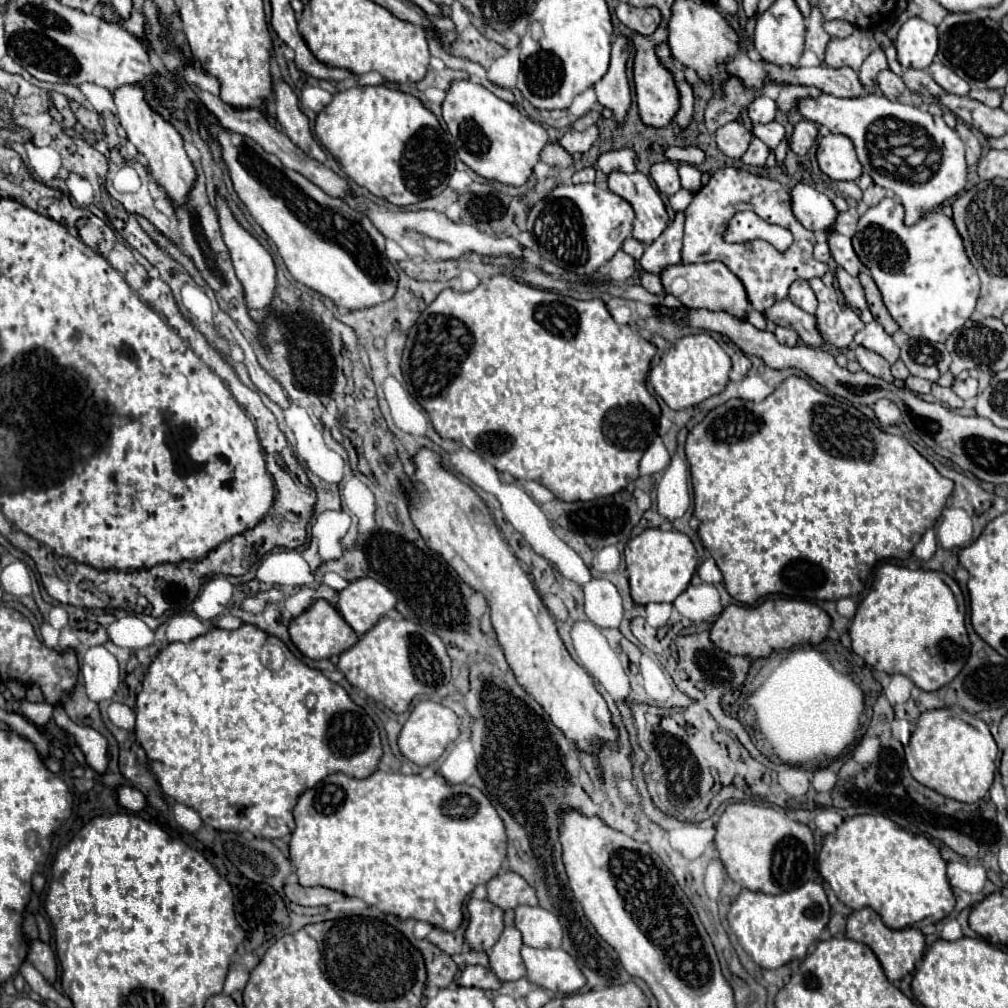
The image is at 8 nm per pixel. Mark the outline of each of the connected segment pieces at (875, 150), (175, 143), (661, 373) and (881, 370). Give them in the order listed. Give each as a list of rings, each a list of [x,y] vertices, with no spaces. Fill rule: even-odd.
[[[820,94],[818,98],[798,100],[796,112],[810,122],[826,126],[832,134],[844,134],[852,140],[864,172],[872,176],[874,184],[892,190],[902,200],[902,206],[906,210],[906,226],[916,224],[924,216],[924,212],[940,206],[944,200],[954,198],[966,188],[968,166],[964,158],[964,142],[952,128],[946,126],[940,116],[932,116],[914,106],[892,102],[886,96],[874,94],[866,94],[860,98],[836,98],[832,94]],[[896,146],[912,146],[924,150],[924,164],[912,168],[908,176],[898,176],[896,172],[900,170],[886,160],[890,150]]]
[[[126,84],[116,88],[114,104],[116,104],[116,116],[122,128],[126,130],[128,140],[138,148],[138,152],[146,156],[150,174],[158,180],[160,186],[166,188],[166,194],[174,204],[184,204],[192,184],[196,182],[196,170],[184,150],[184,140],[178,134],[178,130],[170,122],[166,122],[156,110],[150,108],[150,104],[144,98],[142,84]]]
[[[700,332],[696,336],[680,338],[662,356],[660,364],[650,372],[650,384],[672,410],[684,410],[688,406],[704,402],[714,394],[720,394],[728,384],[730,368],[732,368],[730,356],[720,348],[720,344],[708,332]]]
[[[856,346],[854,352],[856,352],[856,360],[860,362],[862,370],[866,370],[868,374],[872,374],[876,378],[894,382],[894,378],[890,374],[890,364],[880,354],[876,354],[876,352],[872,352],[872,350],[864,348],[864,346]]]

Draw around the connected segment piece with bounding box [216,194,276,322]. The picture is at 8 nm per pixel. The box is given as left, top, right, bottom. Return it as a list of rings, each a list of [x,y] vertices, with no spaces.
[[[216,194],[216,214],[218,214],[218,222],[220,222],[220,234],[224,244],[230,250],[230,258],[234,260],[234,270],[238,280],[244,284],[244,292],[246,292],[246,304],[250,308],[250,314],[256,322],[262,322],[264,316],[268,314],[268,304],[272,302],[274,296],[274,288],[276,288],[276,268],[274,268],[274,260],[270,256],[270,252],[250,234],[246,232],[240,222],[234,218],[234,214],[230,212],[226,200]]]

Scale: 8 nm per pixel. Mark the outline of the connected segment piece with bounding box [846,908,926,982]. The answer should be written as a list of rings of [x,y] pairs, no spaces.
[[[862,908],[858,912],[852,912],[848,916],[848,926],[846,926],[846,936],[850,940],[862,942],[866,946],[872,948],[872,952],[878,956],[886,976],[890,982],[902,980],[906,974],[910,974],[916,966],[916,960],[924,954],[926,942],[924,942],[924,934],[918,928],[904,928],[904,930],[892,930],[888,928],[882,918],[872,910],[872,908]]]

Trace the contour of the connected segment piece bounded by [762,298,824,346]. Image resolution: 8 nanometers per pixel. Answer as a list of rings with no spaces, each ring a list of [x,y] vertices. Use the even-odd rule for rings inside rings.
[[[788,298],[776,302],[772,308],[768,308],[768,312],[762,312],[762,316],[766,320],[772,320],[778,326],[784,328],[792,328],[808,346],[822,346],[824,340],[816,328],[816,318],[804,310],[800,310],[798,306],[794,306]]]

